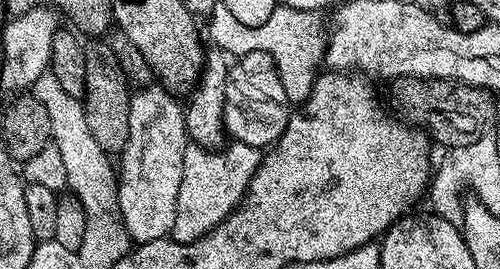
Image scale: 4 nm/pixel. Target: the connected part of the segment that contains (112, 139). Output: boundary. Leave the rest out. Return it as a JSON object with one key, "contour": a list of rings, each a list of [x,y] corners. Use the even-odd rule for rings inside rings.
{"contour":[[[96,40],[91,44],[85,45],[86,52],[86,92],[82,99],[85,108],[85,116],[87,127],[90,128],[90,133],[94,136],[94,140],[102,147],[109,155],[119,155],[126,148],[126,140],[130,136],[130,83],[128,78],[122,72],[122,68],[118,68],[118,60],[114,60],[114,52],[111,45],[102,43],[103,41]]]}

